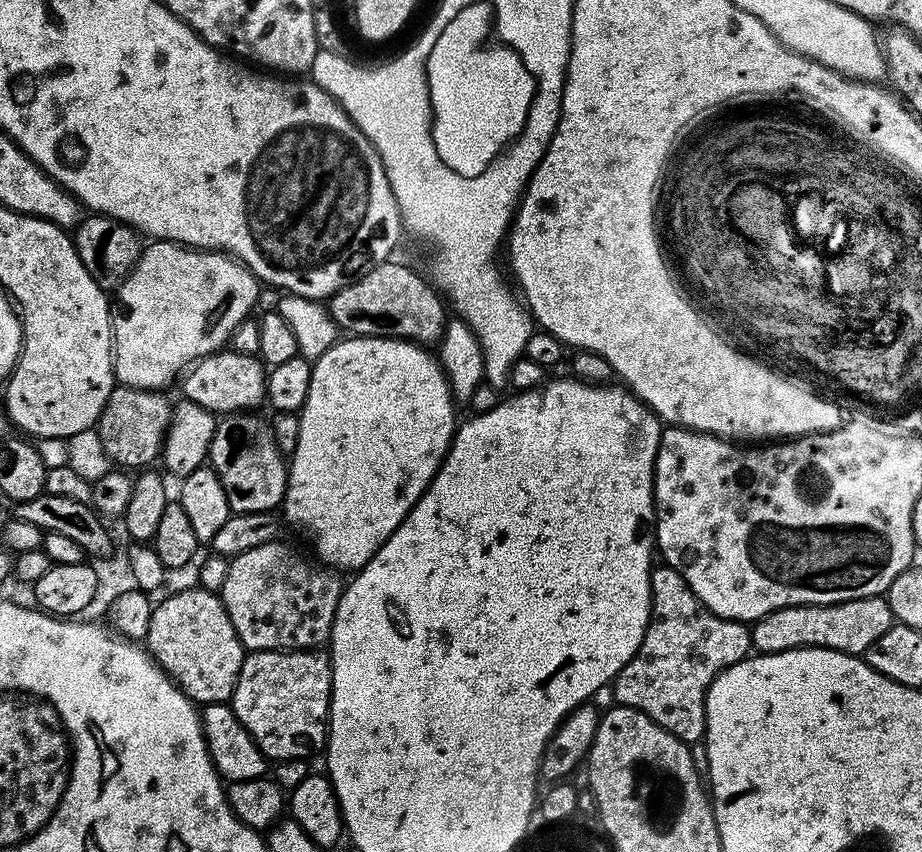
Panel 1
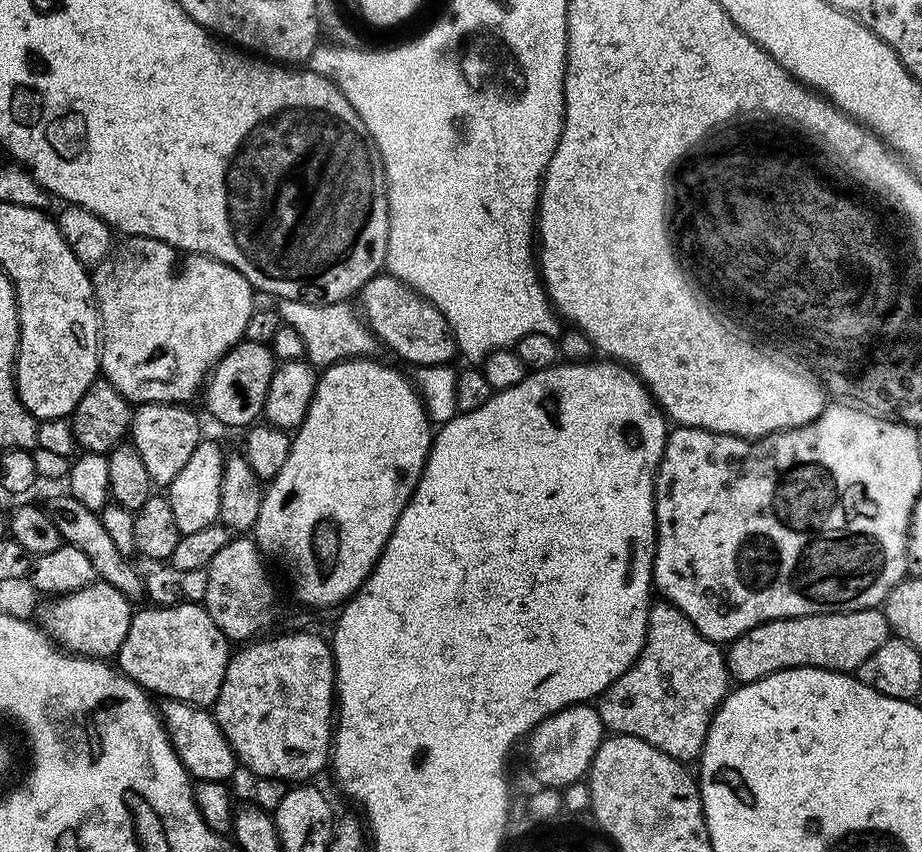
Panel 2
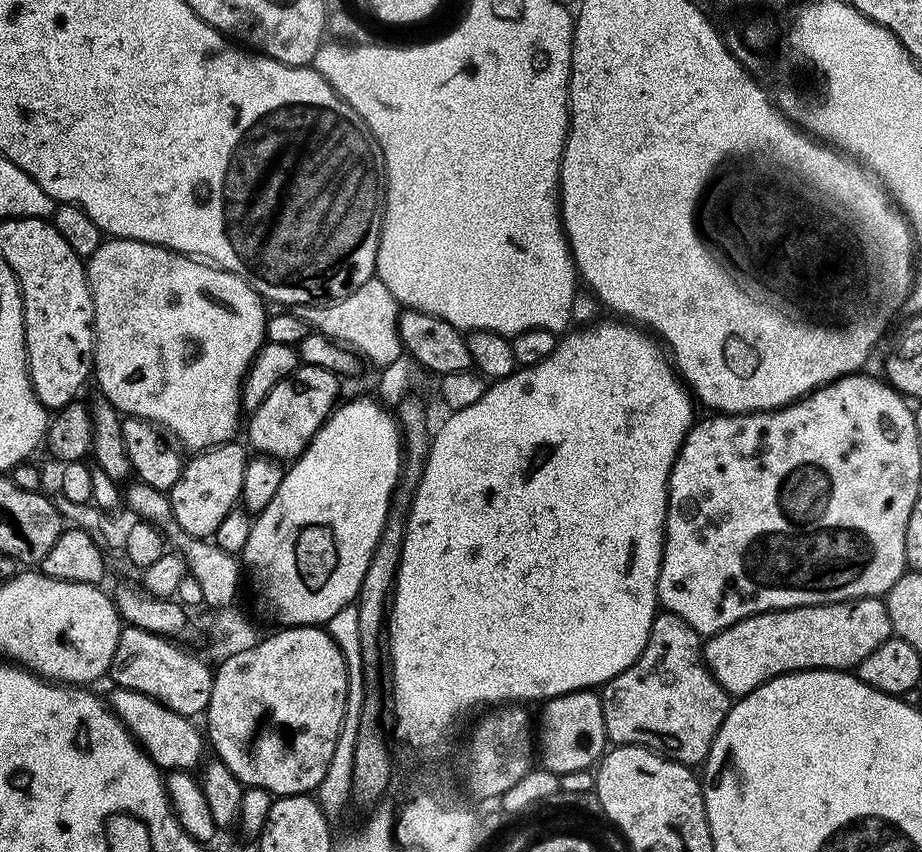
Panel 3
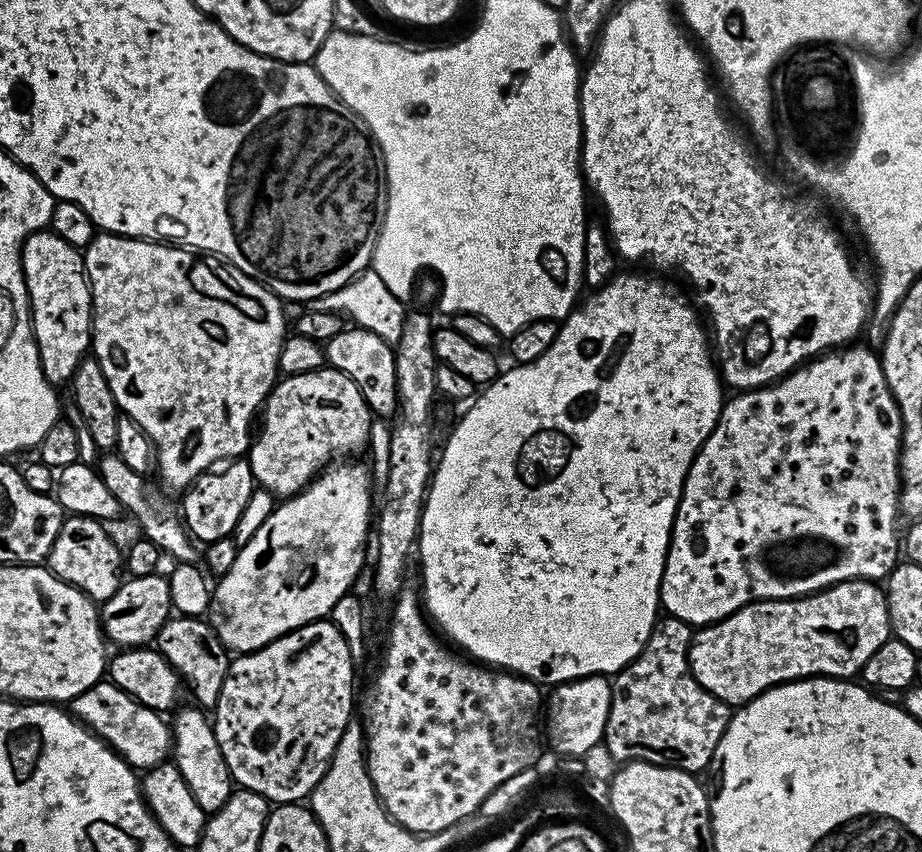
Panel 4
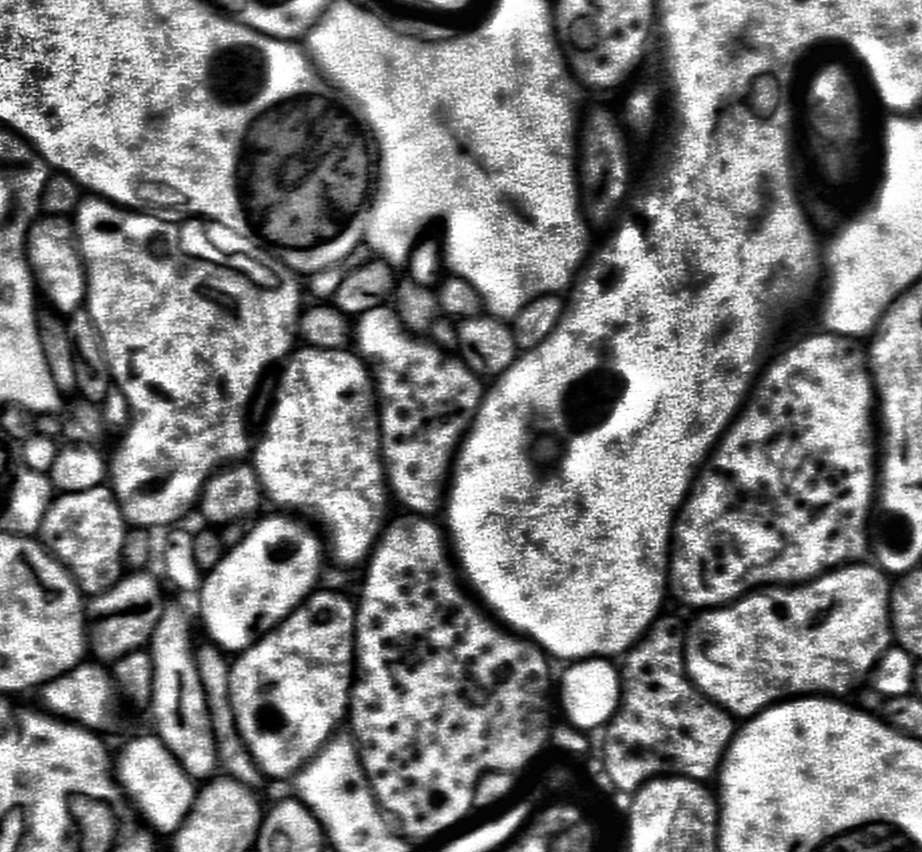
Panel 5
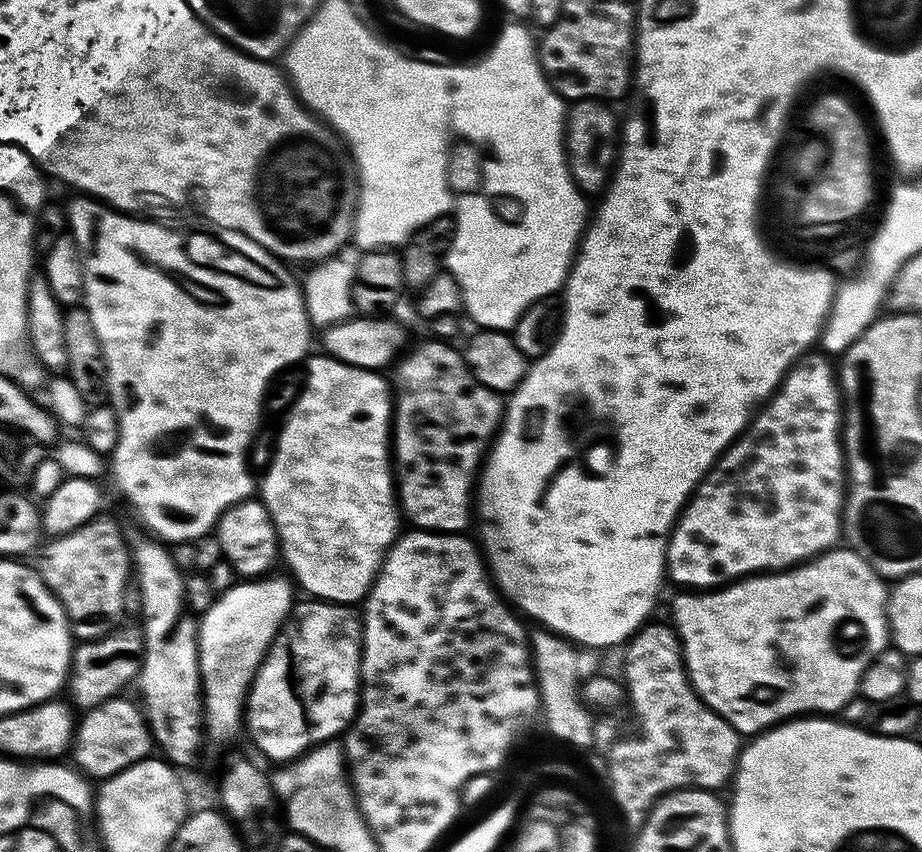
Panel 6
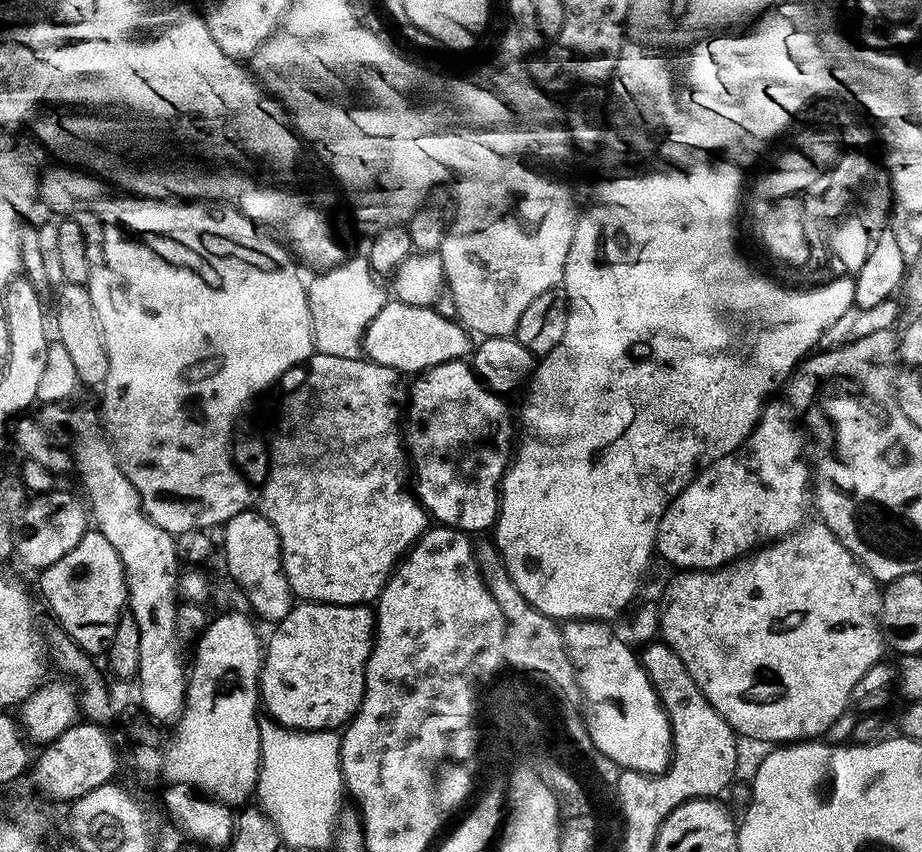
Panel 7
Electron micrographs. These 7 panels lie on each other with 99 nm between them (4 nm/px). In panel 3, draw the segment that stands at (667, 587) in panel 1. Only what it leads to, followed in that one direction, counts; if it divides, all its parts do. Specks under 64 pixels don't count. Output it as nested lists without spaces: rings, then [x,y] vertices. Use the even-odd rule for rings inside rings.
[[[663,610],[657,611],[652,620],[652,629],[642,654],[629,668],[603,685],[598,695],[604,715],[604,729],[613,745],[637,744],[689,766],[703,765],[708,759],[708,752],[730,707],[729,697],[718,687],[704,662],[700,633],[678,618],[678,614]]]

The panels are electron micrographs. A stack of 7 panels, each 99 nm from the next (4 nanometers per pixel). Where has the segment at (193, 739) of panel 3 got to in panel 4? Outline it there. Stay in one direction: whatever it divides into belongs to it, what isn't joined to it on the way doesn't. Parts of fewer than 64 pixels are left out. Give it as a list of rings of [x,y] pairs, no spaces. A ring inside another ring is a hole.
[[[104,682],[96,684],[92,691],[85,692],[82,703],[100,712],[99,731],[104,743],[111,746],[133,769],[157,768],[169,759],[173,751],[172,730],[169,721],[161,713],[150,710],[150,706],[142,706],[142,702],[138,702],[130,694],[115,686],[109,687]]]

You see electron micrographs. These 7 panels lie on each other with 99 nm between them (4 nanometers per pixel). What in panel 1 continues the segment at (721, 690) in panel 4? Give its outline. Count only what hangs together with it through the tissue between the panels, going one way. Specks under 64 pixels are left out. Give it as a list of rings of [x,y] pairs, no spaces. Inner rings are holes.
[[[871,596],[869,600],[846,602],[830,608],[783,608],[771,612],[763,620],[755,621],[751,629],[752,646],[760,654],[787,653],[793,650],[827,650],[829,653],[856,658],[867,653],[868,649],[882,638],[882,634],[886,634],[886,630],[892,628],[893,623],[894,617],[887,599],[879,596]]]

